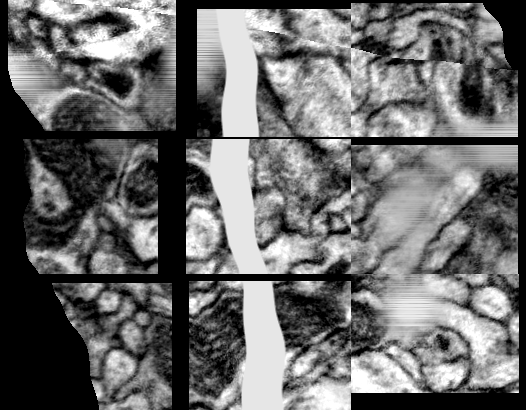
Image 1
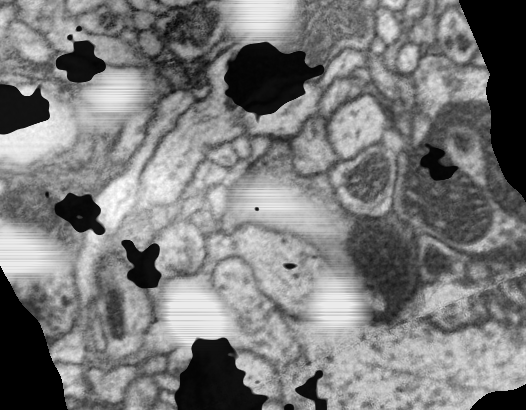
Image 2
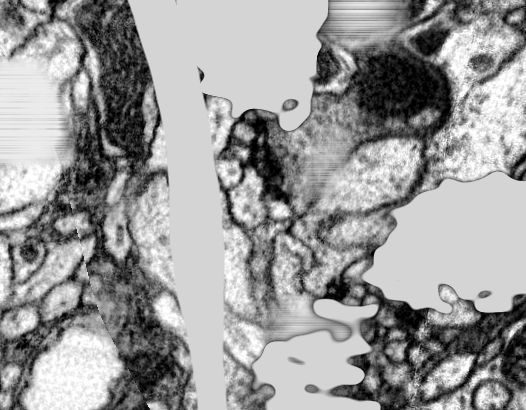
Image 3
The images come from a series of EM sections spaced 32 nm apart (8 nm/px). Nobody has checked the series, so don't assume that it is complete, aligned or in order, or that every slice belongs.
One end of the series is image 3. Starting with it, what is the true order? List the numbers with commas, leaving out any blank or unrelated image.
3, 2, 1

